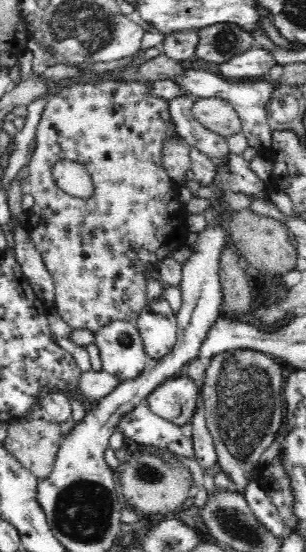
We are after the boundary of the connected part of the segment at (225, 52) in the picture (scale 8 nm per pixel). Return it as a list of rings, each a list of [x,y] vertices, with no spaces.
[[[220,22],[204,26],[198,31],[198,43],[195,56],[218,65],[243,54],[255,46],[256,40],[251,33],[231,22]]]

